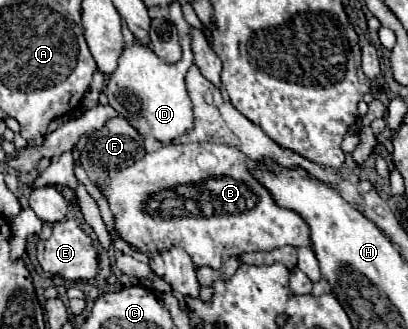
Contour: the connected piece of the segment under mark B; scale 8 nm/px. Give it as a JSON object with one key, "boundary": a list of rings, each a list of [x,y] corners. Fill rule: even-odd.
{"boundary":[[[189,142],[189,144],[167,144],[167,146],[161,146],[159,150],[155,152],[149,152],[145,154],[139,162],[135,162],[133,166],[129,168],[123,168],[115,174],[103,174],[95,180],[95,184],[101,188],[101,194],[107,198],[109,202],[109,208],[111,208],[111,214],[115,218],[115,228],[119,232],[119,236],[131,244],[133,248],[137,248],[139,252],[143,252],[143,248],[147,248],[149,254],[155,254],[155,252],[165,252],[169,248],[183,248],[191,260],[195,262],[197,268],[201,266],[209,266],[213,270],[219,270],[223,266],[223,262],[231,256],[239,256],[239,254],[245,254],[245,252],[269,252],[269,250],[275,250],[275,248],[281,248],[285,244],[289,246],[309,246],[311,240],[309,240],[309,228],[307,224],[303,222],[303,218],[297,214],[297,212],[291,212],[291,210],[285,210],[285,208],[279,208],[275,204],[275,200],[271,200],[271,194],[267,192],[267,188],[263,188],[249,172],[249,168],[255,168],[255,160],[247,158],[243,152],[239,152],[237,148],[231,148],[227,144],[209,144],[209,142]]]}

